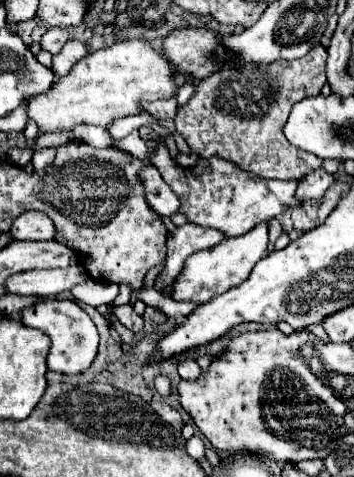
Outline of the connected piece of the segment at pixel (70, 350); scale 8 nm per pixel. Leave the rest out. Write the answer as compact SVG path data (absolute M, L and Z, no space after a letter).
M44 300L30 308L22 310L22 324L30 328L38 328L50 336L50 352L48 352L48 370L74 376L90 368L98 350L98 330L90 316L72 300Z

